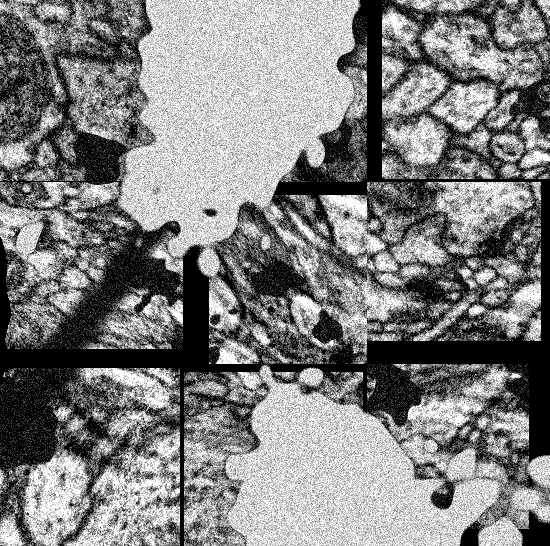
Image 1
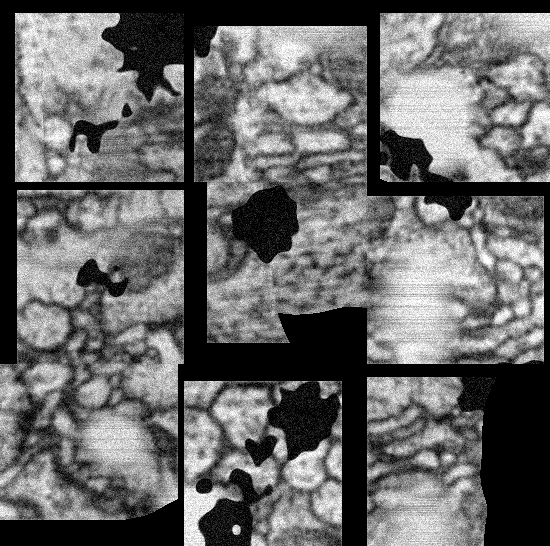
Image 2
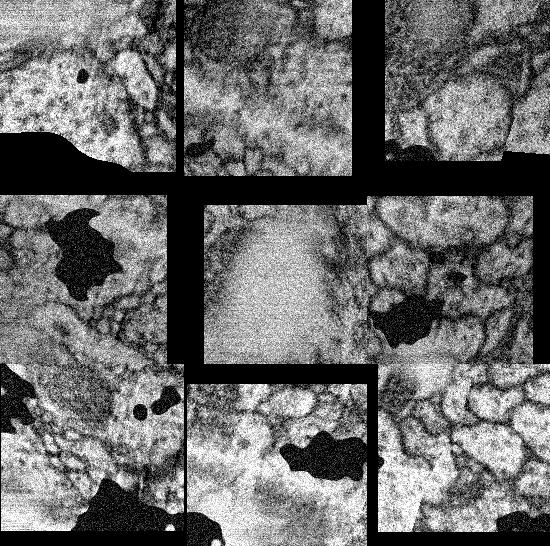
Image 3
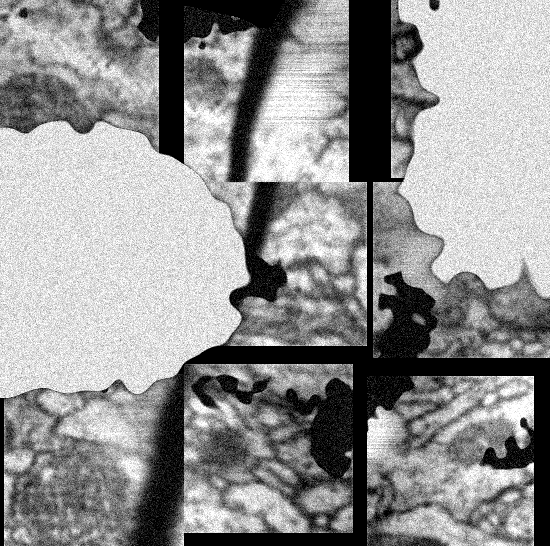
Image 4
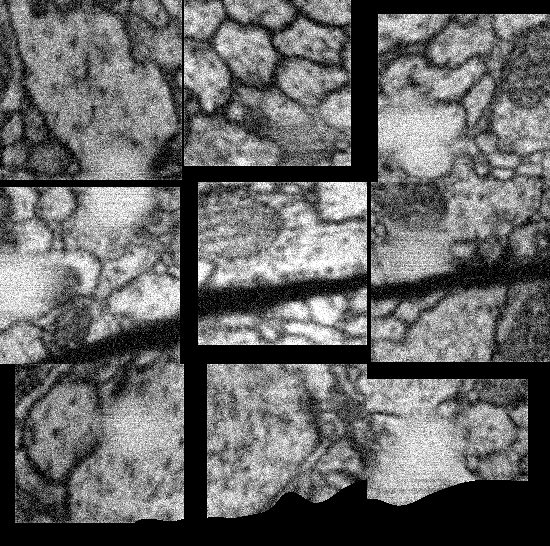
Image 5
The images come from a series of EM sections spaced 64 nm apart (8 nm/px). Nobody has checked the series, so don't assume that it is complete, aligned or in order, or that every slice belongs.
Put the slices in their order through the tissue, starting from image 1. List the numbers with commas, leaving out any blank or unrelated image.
1, 4, 3, 5, 2

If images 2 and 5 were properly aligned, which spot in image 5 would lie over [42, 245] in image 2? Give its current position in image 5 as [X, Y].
[405, 93]

